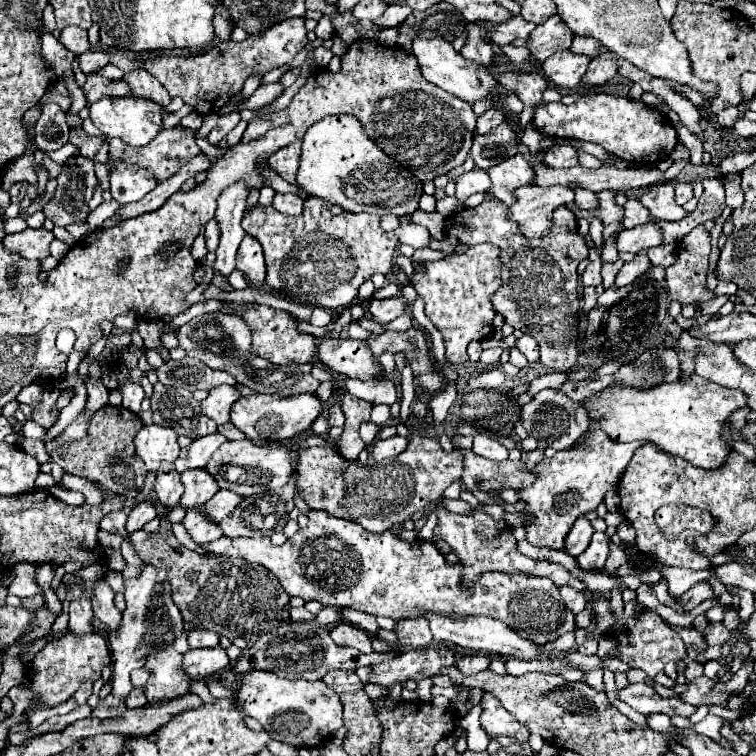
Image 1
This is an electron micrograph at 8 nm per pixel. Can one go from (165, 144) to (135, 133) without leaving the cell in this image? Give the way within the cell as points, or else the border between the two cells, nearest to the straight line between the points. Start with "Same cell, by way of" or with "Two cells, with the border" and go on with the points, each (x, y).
Two cells, with the border (111, 138), (121, 139), (130, 147), (145, 147), (147, 144), (152, 143), (164, 130)

